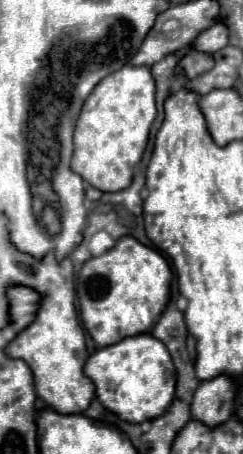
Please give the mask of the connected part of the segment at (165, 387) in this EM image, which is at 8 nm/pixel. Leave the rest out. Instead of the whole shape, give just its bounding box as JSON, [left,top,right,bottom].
[84,334,174,424]

